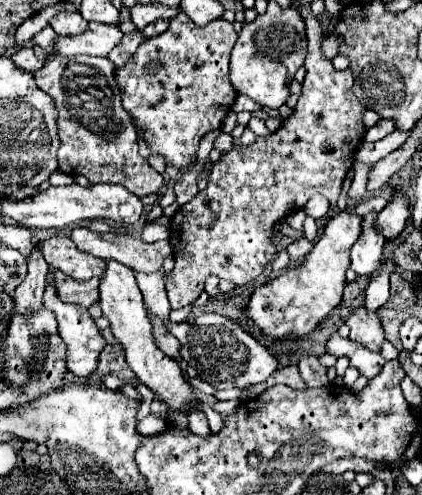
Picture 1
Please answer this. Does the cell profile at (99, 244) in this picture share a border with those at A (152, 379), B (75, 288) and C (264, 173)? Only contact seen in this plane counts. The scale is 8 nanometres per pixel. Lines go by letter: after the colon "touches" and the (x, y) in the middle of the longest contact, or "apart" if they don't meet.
A: touches (121, 263)
B: apart
C: touches (171, 245)

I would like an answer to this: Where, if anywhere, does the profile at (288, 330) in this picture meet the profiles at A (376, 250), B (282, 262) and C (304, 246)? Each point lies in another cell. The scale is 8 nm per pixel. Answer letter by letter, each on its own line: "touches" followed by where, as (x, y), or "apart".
A: touches (354, 243)
B: touches (282, 272)
C: touches (307, 254)

